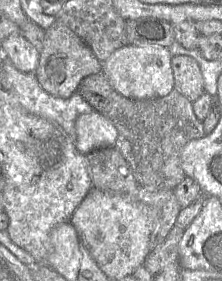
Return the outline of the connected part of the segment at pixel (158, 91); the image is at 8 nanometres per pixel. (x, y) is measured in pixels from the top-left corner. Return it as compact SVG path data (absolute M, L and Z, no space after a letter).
M125 45L102 63L102 71L120 95L136 100L167 96L174 89L172 55L160 45Z

